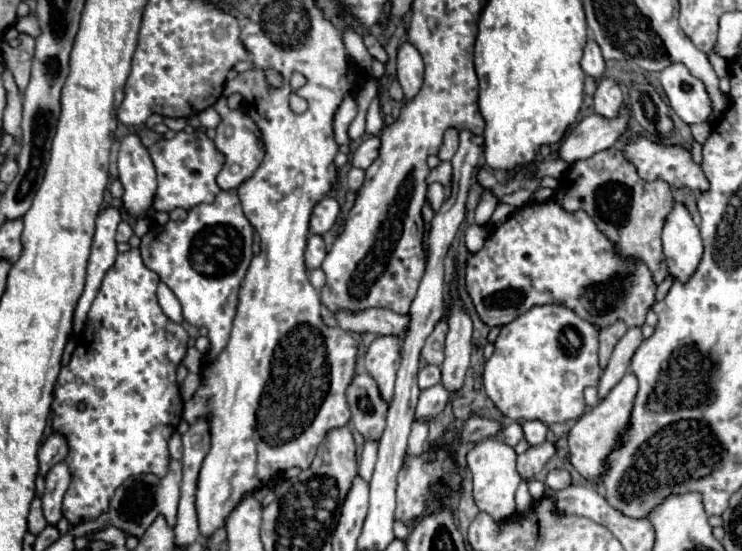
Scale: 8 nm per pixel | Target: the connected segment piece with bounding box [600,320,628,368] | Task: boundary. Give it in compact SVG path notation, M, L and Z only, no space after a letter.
M622 320L614 322L612 326L606 326L606 328L600 328L600 366L606 368L608 364L608 358L616 346L616 342L624 336L626 332L626 324Z

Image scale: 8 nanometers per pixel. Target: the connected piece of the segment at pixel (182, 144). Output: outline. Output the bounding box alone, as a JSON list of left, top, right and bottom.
[148,132,224,212]

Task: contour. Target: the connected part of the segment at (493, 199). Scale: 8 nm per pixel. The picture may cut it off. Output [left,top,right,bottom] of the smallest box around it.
[476,190,500,226]

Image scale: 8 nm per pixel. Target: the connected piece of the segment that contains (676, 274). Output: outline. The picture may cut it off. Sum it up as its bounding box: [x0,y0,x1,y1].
[662,204,702,282]

